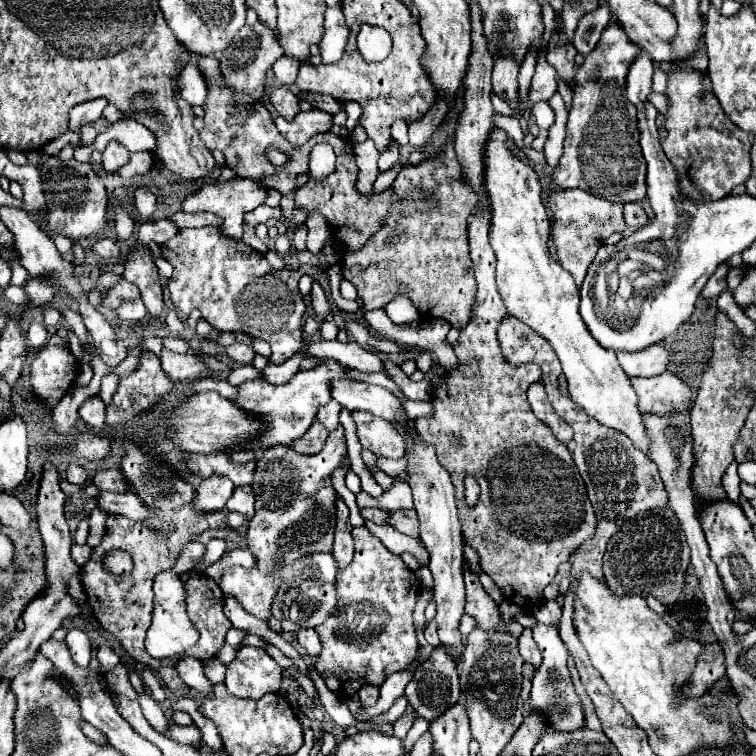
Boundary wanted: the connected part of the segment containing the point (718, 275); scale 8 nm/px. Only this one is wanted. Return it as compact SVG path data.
M721 263L719 267L717 267L717 271L709 277L709 281L707 281L707 285L703 287L703 291L701 291L701 297L703 299L711 299L711 297L719 297L719 293L725 289L725 285L727 285L727 265L725 263Z

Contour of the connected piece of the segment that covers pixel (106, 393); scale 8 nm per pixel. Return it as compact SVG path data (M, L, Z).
M109 373L102 378L101 391L99 391L99 397L109 405L109 399L113 397L113 393L117 391L119 383L119 377L114 373Z

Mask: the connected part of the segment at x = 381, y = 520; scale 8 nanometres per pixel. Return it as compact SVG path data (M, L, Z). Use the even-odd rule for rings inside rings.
M361 509L361 515L363 515L363 519L369 519L377 525L387 525L391 519L391 513L385 513L381 509Z

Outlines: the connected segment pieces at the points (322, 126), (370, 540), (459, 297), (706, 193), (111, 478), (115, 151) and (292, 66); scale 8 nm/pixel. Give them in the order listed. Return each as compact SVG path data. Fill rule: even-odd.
M311 109L309 113L297 113L293 121L277 117L275 125L279 133L297 149L305 145L313 135L327 133L333 125L333 115L319 109Z
M355 527L353 539L355 539L353 561L349 567L337 571L337 609L333 615L325 619L323 625L315 627L323 651L319 659L313 663L313 667L325 679L327 687L343 699L355 697L355 693L363 683L381 685L387 675L405 669L417 653L417 633L413 627L411 613L415 609L417 595L421 589L419 579L411 569L405 569L407 565L401 561L401 557L391 553L379 539L375 539L367 527Z
M443 145L443 151L431 159L425 159L423 163L419 165L403 165L401 171L397 173L395 177L395 183L393 183L393 191L396 195L394 201L395 207L389 211L387 215L387 225L383 227L383 231L378 231L373 235L373 241L369 241L357 253L349 253L345 255L343 259L343 277L349 279L355 287L357 287L357 293L359 293L359 299L363 299L363 307L367 311L371 309L379 309L379 307L385 307L393 297L395 297L395 287L399 283L405 283L409 287L409 299L415 303L415 307L419 309L419 313L424 316L435 317L440 319L447 319L453 327L461 329L465 327L465 323L469 323L469 315L473 315L473 303L475 303L475 293L477 293L477 287L475 287L475 275L473 275L473 261L469 257L469 217L477 211L477 205L479 205L479 195L473 191L473 187L469 187L469 183L465 183L465 173L461 171L461 165L457 163L457 153L453 151L451 145Z
M699 69L669 71L665 95L669 97L671 107L665 113L667 137L661 145L667 159L679 173L683 197L705 201L729 195L731 189L735 185L741 185L751 171L749 135L745 135L745 131L739 127L733 127L733 121L721 111L721 105L713 93L703 95Z
M101 469L93 475L91 483L99 489L99 491L111 491L111 493L125 493L125 483L121 477L119 469Z
M109 141L107 149L103 151L103 167L105 167L105 171L115 173L127 161L129 161L127 147L121 147L121 143L117 143L117 141Z
M279 57L277 63L273 63L273 71L275 71L275 77L281 85L293 85L295 79L297 79L297 71L299 71L299 61L293 59L293 57Z

